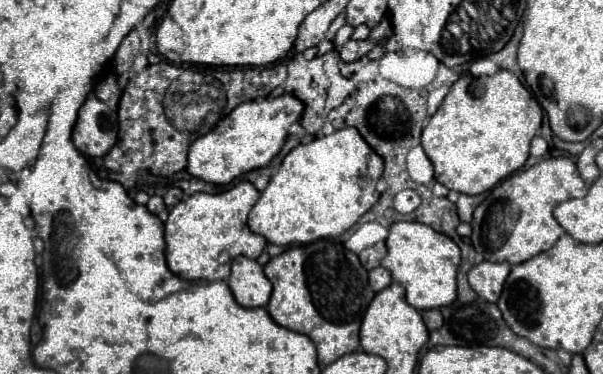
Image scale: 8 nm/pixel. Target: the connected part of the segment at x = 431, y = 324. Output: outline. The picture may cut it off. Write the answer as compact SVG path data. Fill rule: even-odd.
M426 308L420 312L422 318L424 318L424 324L428 330L434 330L434 328L440 328L442 326L442 314L438 308Z

